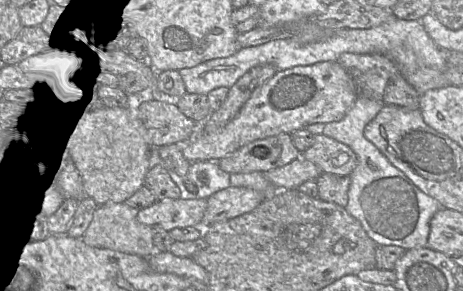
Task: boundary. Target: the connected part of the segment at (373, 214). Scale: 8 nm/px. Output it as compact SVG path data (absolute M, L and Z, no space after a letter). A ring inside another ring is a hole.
M357 98L353 107L340 121L329 122L324 126L323 134L349 146L357 156L358 164L350 176L348 203L345 209L356 218L368 236L378 246L400 246L405 250L427 246L430 233L430 220L440 209L441 204L433 197L422 192L401 170L396 168L387 157L364 136L365 126L375 118L384 107L384 102Z

